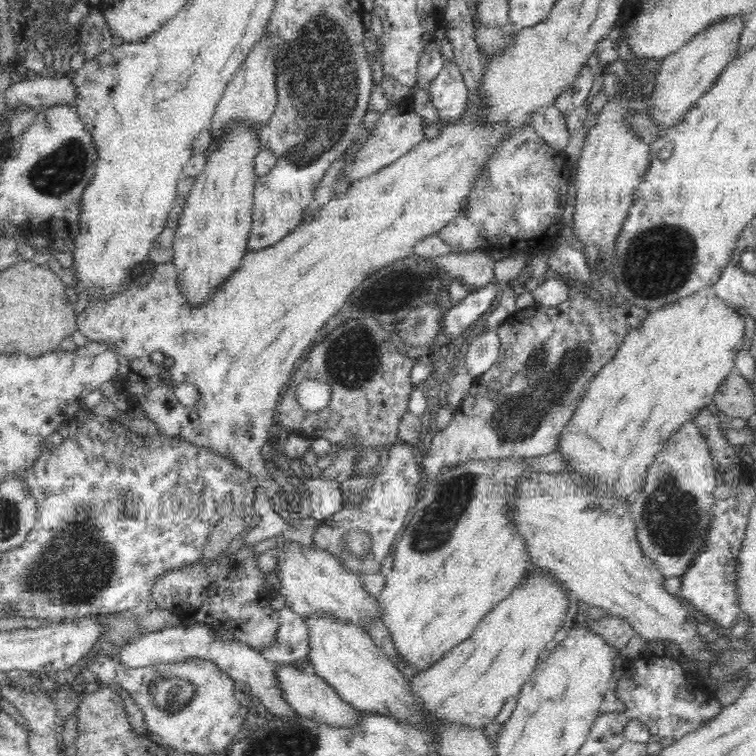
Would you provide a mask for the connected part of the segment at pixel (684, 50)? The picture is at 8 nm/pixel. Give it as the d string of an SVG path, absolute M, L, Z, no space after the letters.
M738 12L724 16L716 22L710 23L676 52L662 59L659 73L656 75L656 84L650 104L659 124L666 128L678 122L684 113L711 87L726 65L738 54L747 22L747 13Z

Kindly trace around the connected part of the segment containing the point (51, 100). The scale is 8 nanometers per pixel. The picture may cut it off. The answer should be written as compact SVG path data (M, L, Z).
M72 75L34 76L28 80L14 78L5 92L9 108L26 104L32 109L52 108L52 106L78 107L80 91Z

